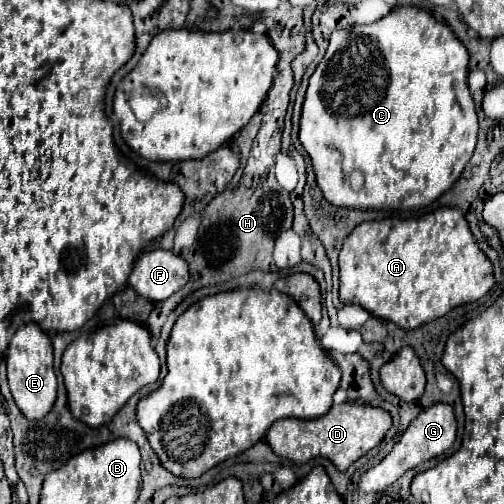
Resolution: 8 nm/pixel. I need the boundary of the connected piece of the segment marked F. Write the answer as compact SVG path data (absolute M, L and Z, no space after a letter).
M166 249L146 251L134 263L130 273L130 285L140 297L150 301L164 301L180 291L190 279L186 261Z

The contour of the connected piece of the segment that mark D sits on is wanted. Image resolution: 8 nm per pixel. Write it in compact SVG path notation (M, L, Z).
M342 403L334 405L324 417L318 419L280 419L268 433L266 441L272 451L280 457L288 457L302 465L314 457L328 457L336 469L346 471L358 457L374 449L392 427L392 417L380 407L370 407L364 403Z

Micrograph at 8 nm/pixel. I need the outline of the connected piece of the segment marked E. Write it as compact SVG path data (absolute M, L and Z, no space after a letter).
M34 323L22 325L14 333L14 339L10 341L6 363L8 363L10 393L12 393L18 409L28 419L46 417L50 413L54 401L56 401L56 373L54 373L54 365L52 365L52 343L50 343L50 337Z

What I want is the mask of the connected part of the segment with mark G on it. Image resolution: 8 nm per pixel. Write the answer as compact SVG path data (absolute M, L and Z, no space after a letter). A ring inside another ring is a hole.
M438 403L438 405L432 405L428 409L422 409L420 415L404 431L404 435L400 437L400 441L392 447L392 451L378 465L370 467L362 475L362 479L358 481L360 491L364 491L364 493L376 493L376 491L386 489L398 477L402 477L406 471L418 467L424 461L430 461L430 459L442 455L446 449L452 447L454 439L456 439L456 417L454 417L454 411L452 411L450 405Z

